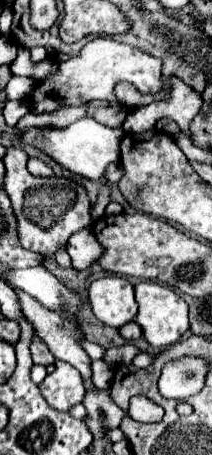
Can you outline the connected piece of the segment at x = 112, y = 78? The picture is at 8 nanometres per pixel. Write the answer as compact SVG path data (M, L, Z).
M98 37L90 43L84 45L84 49L78 53L78 57L68 59L60 63L58 73L52 75L50 79L38 83L28 99L30 111L42 113L42 111L54 111L62 105L82 105L92 99L110 99L110 105L122 105L115 97L114 87L118 81L130 81L136 85L142 93L156 93L162 89L160 81L160 71L162 71L162 61L132 47L132 45L122 45L110 37Z

